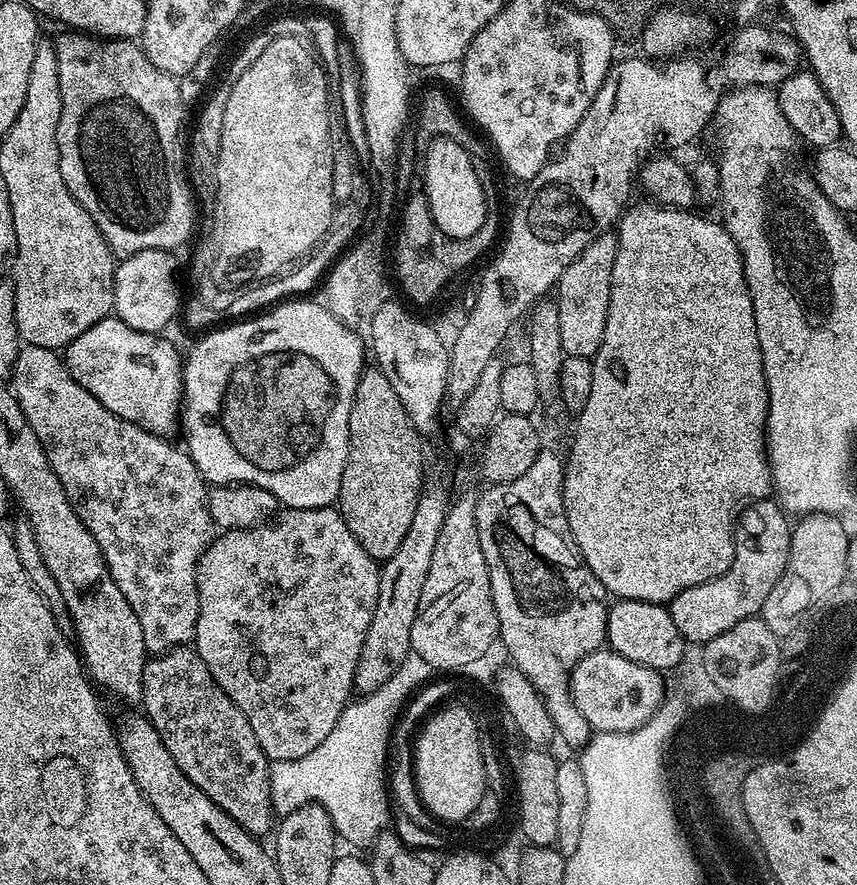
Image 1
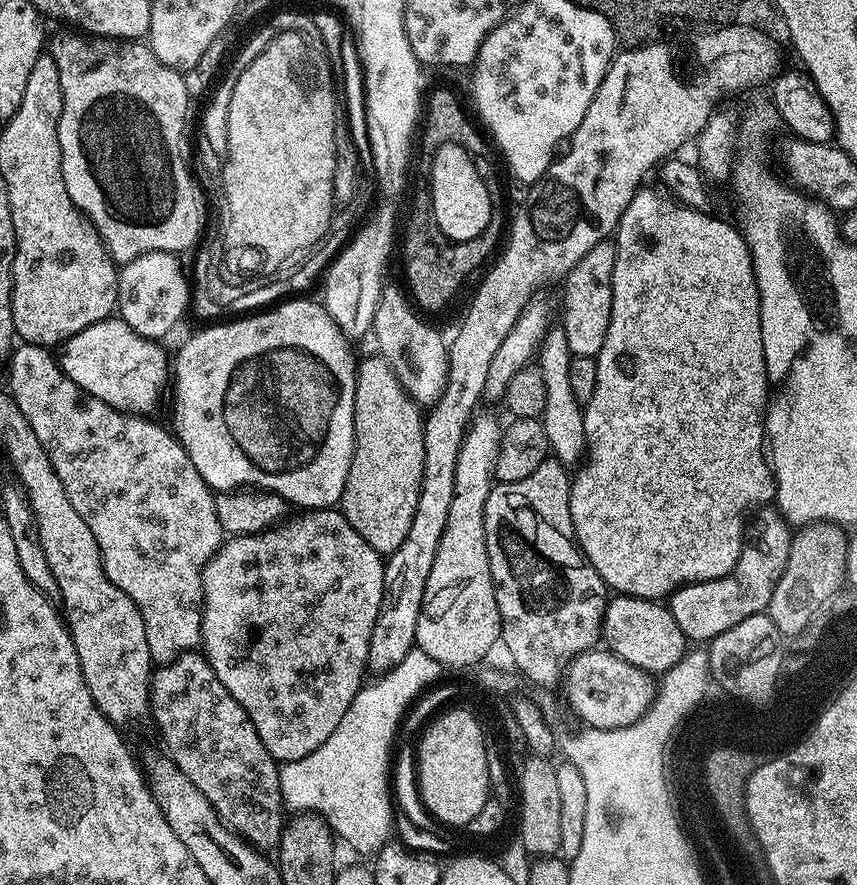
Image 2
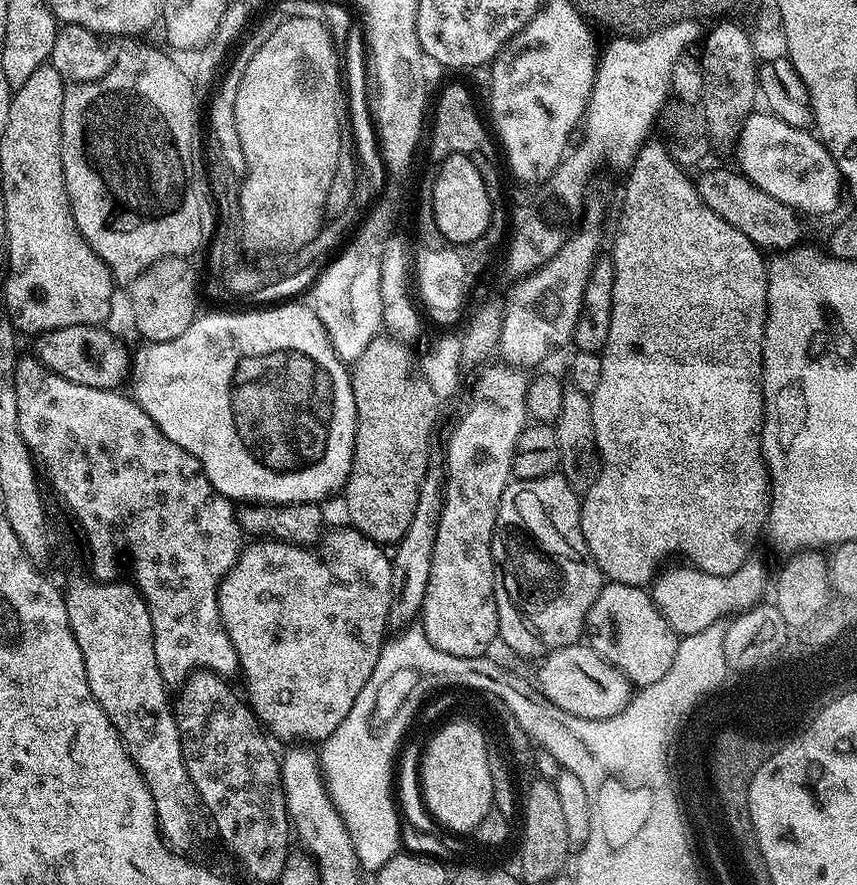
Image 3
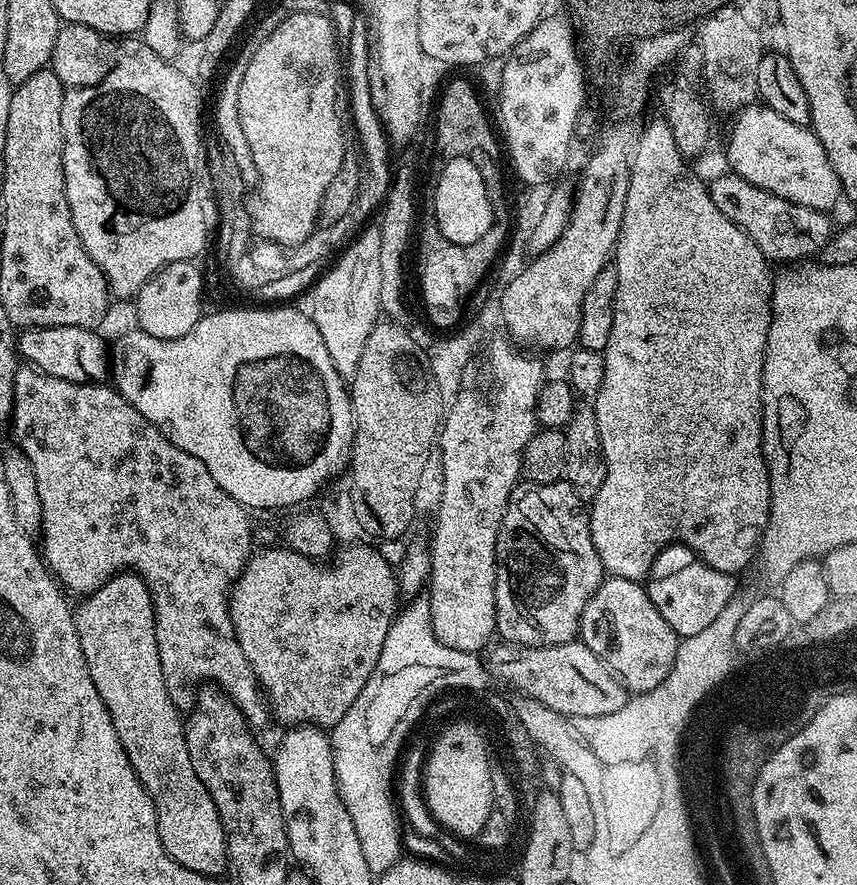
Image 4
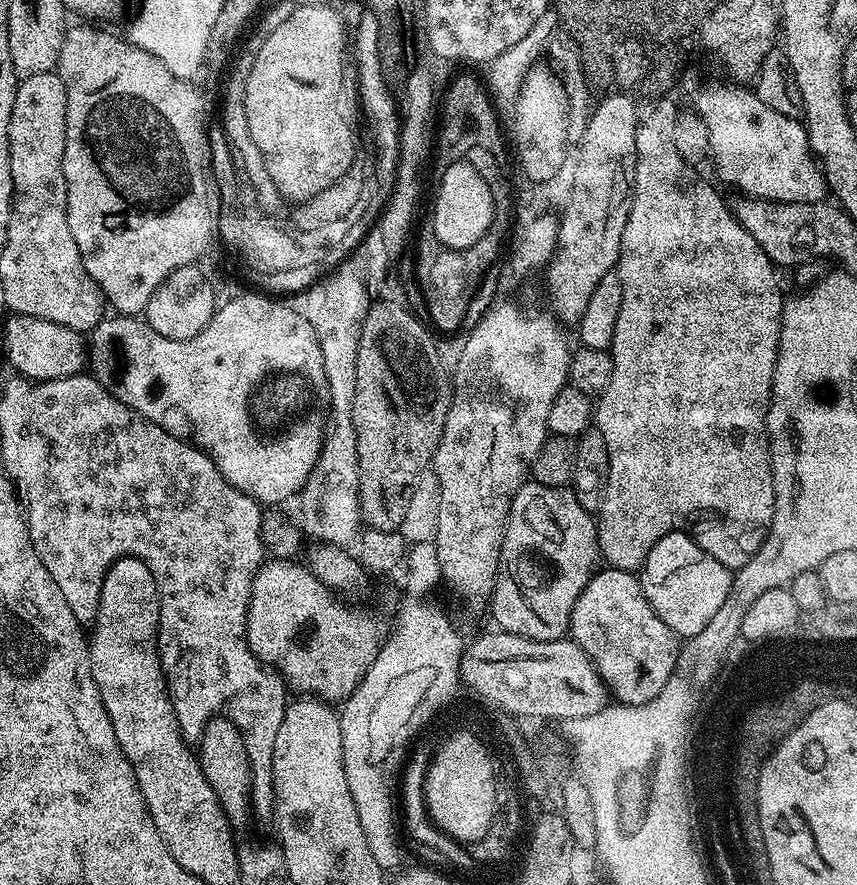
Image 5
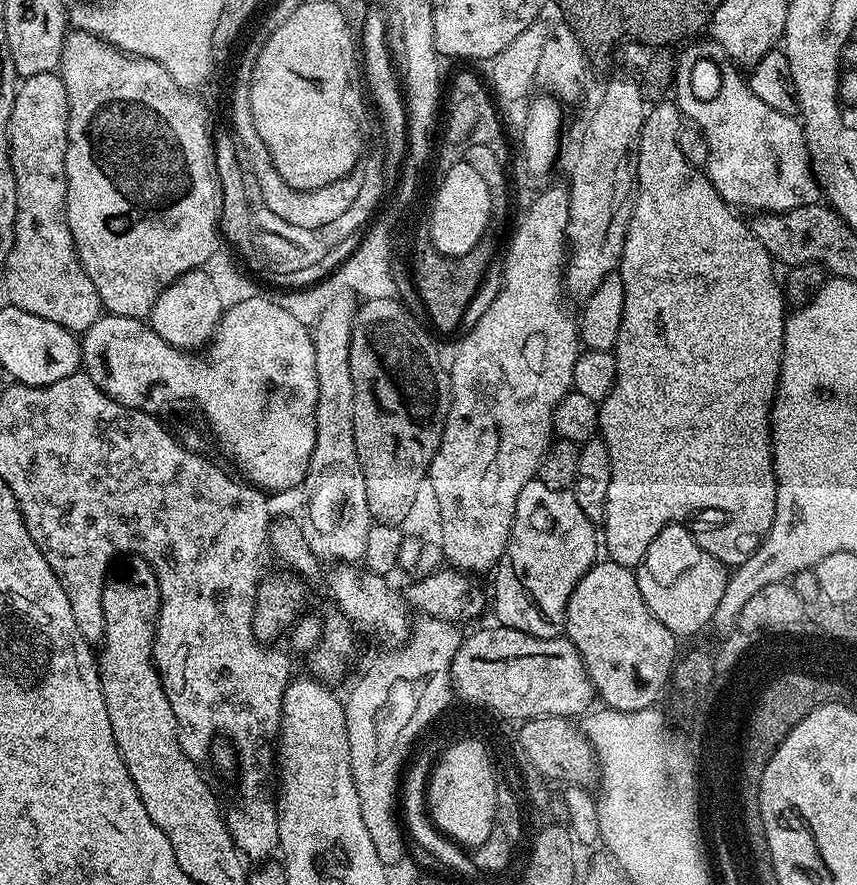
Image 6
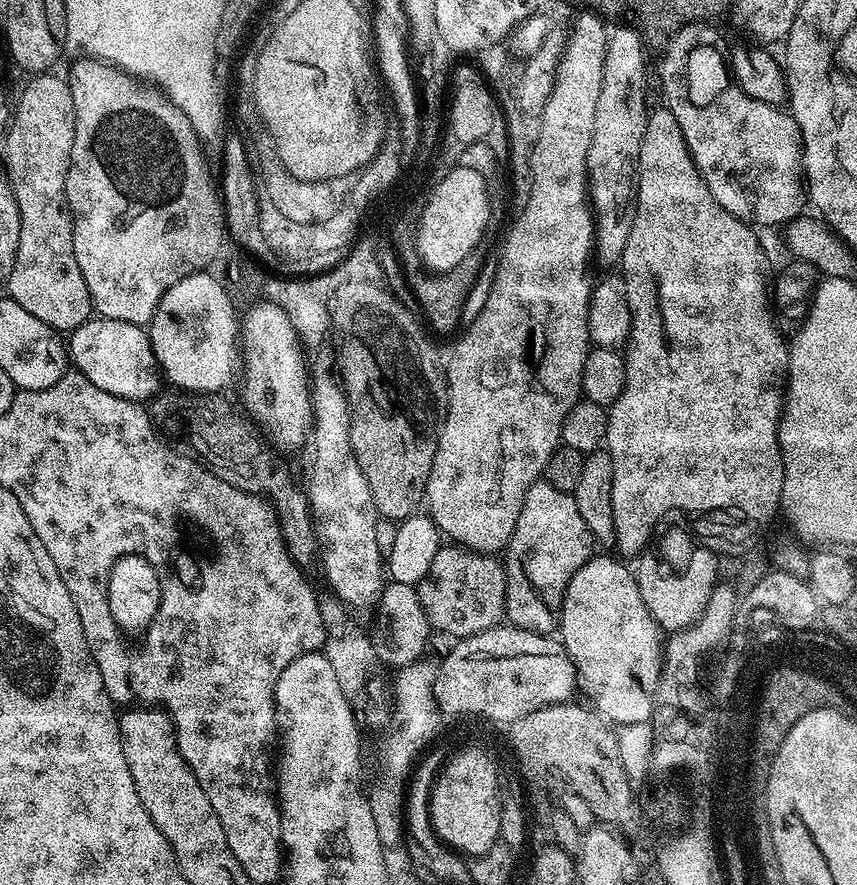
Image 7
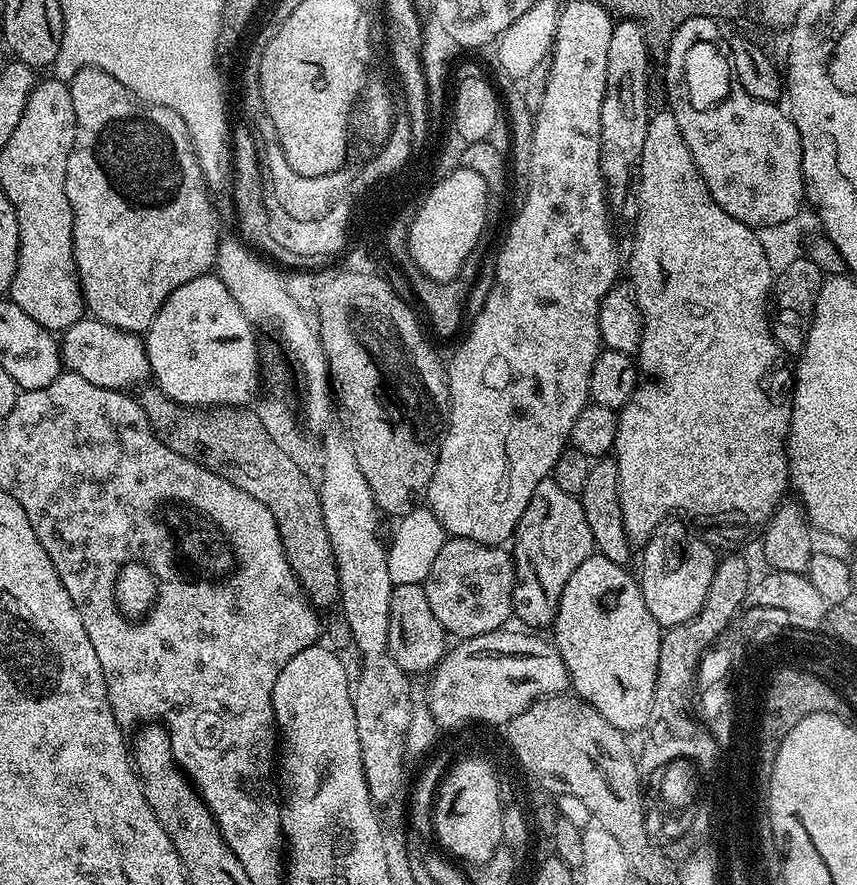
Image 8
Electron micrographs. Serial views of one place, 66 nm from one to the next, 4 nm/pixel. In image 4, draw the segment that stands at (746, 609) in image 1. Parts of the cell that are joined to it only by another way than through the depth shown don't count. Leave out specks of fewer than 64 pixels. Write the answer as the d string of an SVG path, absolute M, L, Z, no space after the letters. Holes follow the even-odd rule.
M703 562L695 563L684 564L657 580L649 579L646 584L650 602L654 602L658 614L670 622L680 638L706 630L706 626L710 626L710 622L714 622L714 618L718 618L718 614L722 614L722 610L726 610L728 603L737 595L737 577L733 573L719 572Z

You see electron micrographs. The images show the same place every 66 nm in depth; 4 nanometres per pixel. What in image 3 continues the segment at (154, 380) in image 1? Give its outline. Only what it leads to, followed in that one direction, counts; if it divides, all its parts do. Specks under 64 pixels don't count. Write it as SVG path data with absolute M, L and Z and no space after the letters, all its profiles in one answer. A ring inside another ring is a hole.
M87 324L45 332L39 337L40 345L34 349L35 355L51 372L70 382L78 382L91 388L119 389L120 383L123 380L125 383L130 372L130 352L128 356L123 342L118 337L111 336L106 329L104 326Z

